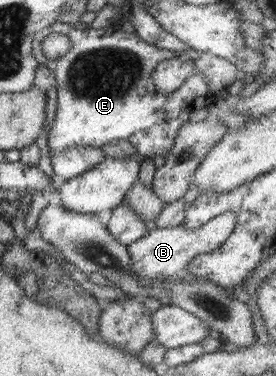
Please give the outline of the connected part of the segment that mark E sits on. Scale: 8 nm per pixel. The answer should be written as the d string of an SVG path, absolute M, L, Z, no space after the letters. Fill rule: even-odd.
M55 22L49 27L43 28L33 36L33 57L39 66L45 66L54 73L57 110L54 124L48 133L48 146L50 153L57 150L66 150L70 146L93 146L101 148L105 144L115 140L125 140L134 145L142 158L156 156L165 157L172 148L178 129L183 122L190 120L190 114L194 110L204 107L212 107L217 100L210 93L207 83L208 77L196 74L195 78L188 79L176 92L162 94L151 82L151 76L155 66L163 60L177 57L180 54L174 50L162 50L158 46L144 42L134 30L129 27L119 29L119 24L107 27L79 30L71 24ZM51 32L65 34L71 42L71 50L58 60L48 60L41 51L42 39Z

